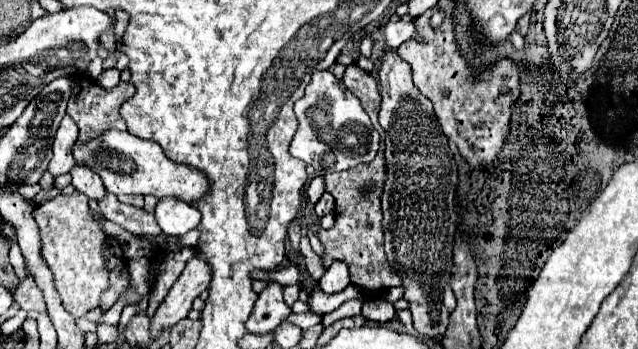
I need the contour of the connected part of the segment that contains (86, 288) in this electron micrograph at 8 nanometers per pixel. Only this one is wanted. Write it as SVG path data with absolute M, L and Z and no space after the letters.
M77 192L71 196L55 196L43 206L37 206L33 216L41 228L41 252L53 270L61 300L75 318L83 316L89 308L99 304L99 294L109 286L105 260L101 256L101 244L107 236L89 220L89 198Z

